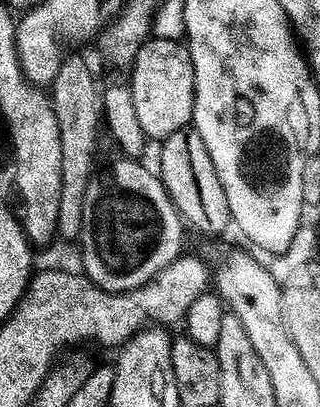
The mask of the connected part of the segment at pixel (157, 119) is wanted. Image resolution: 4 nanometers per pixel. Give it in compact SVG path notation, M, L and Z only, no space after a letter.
M148 37L129 67L133 108L148 139L162 140L184 129L191 122L195 103L193 60L186 45L177 39Z

